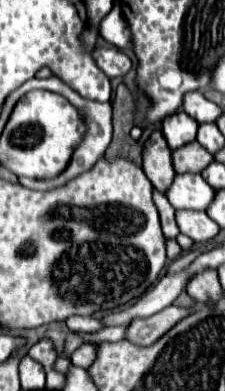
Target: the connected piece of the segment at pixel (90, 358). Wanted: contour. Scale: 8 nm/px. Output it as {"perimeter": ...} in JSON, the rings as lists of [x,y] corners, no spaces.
{"perimeter":[[[88,343],[80,345],[80,349],[76,349],[76,353],[72,353],[70,361],[72,361],[72,365],[88,369],[96,361],[96,345],[88,345]]]}

